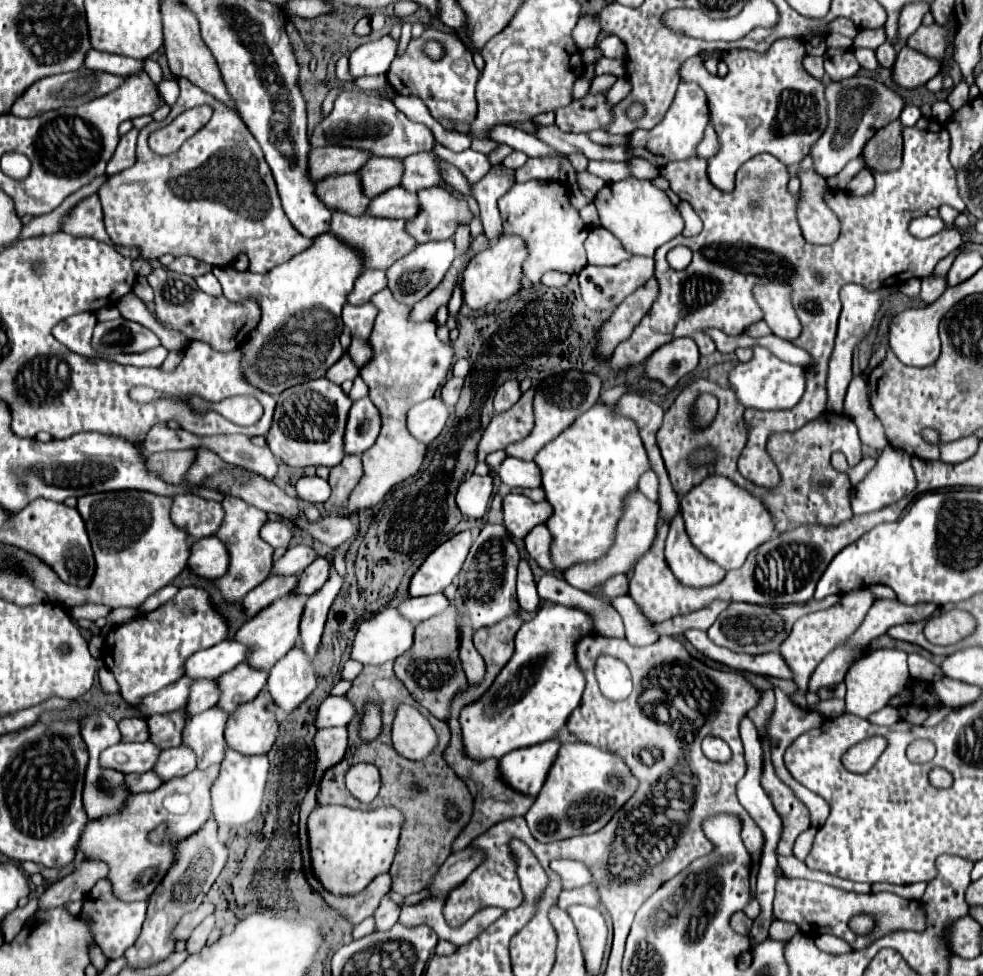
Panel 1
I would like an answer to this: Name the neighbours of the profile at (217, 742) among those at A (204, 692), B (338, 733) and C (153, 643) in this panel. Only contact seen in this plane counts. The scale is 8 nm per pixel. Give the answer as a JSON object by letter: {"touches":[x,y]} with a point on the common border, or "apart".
{"A":{"touches":[203,711]},"B":"apart","C":"apart"}

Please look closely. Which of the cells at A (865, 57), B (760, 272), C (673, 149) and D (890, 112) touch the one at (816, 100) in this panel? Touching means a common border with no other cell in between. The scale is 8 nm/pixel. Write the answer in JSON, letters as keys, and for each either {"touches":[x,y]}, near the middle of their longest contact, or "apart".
{"A":"apart","B":{"touches":[738,169]},"C":{"touches":[704,93]},"D":{"touches":[828,117]}}

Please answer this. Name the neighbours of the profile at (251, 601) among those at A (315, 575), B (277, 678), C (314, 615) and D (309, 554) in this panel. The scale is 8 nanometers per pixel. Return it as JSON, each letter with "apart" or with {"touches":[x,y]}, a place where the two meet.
{"A":{"touches":[296,583]},"B":"apart","C":"apart","D":{"touches":[283,575]}}

